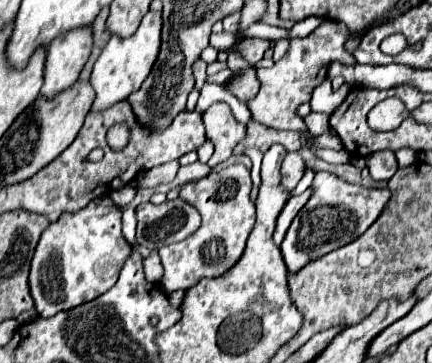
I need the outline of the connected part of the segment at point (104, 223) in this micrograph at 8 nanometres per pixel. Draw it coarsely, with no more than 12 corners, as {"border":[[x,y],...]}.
{"border":[[110,197],[62,215],[30,267],[38,315],[106,293],[132,251]]}

